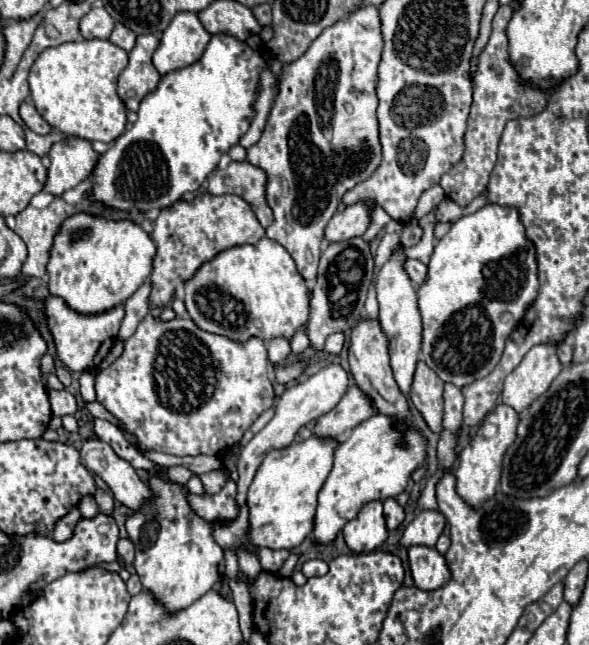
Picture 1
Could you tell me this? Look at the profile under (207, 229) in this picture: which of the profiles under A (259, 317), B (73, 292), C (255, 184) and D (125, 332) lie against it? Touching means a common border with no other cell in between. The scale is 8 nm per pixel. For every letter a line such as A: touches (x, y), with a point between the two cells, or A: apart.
A: touches (217, 254)
B: touches (154, 255)
C: touches (243, 199)
D: touches (148, 295)

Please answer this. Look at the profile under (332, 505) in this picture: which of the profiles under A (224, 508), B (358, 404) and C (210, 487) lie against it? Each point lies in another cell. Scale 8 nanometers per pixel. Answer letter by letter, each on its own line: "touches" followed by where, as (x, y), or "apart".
A: apart
B: touches (355, 426)
C: apart

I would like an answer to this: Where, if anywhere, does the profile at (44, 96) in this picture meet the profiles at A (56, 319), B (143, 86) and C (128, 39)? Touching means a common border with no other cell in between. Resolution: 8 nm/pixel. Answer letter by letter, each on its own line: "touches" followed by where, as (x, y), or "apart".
A: apart
B: touches (116, 85)
C: touches (119, 46)

